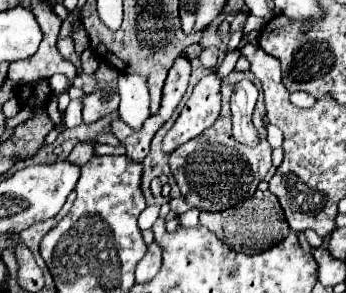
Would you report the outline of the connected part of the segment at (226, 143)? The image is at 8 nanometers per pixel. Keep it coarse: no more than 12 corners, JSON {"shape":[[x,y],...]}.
{"shape":[[253,72],[221,84],[211,128],[169,154],[191,208],[221,212],[255,194],[271,168],[263,96],[255,148],[231,136],[229,96]]}

